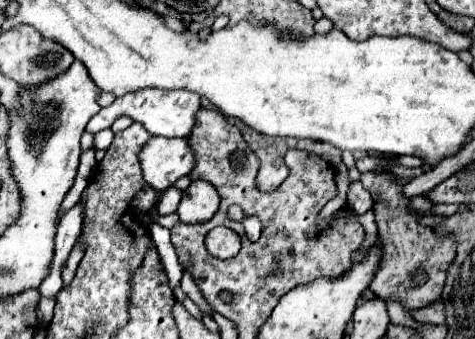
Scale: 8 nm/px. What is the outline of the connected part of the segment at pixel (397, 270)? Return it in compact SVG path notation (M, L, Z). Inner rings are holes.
M362 173L360 183L376 199L374 215L380 236L378 245L382 247L378 271L368 287L382 299L400 301L408 313L430 305L440 297L446 281L446 269L450 267L450 261L454 261L454 237L438 237L430 227L420 225L414 211L408 209L408 199L402 199L402 185L394 183L390 173Z

